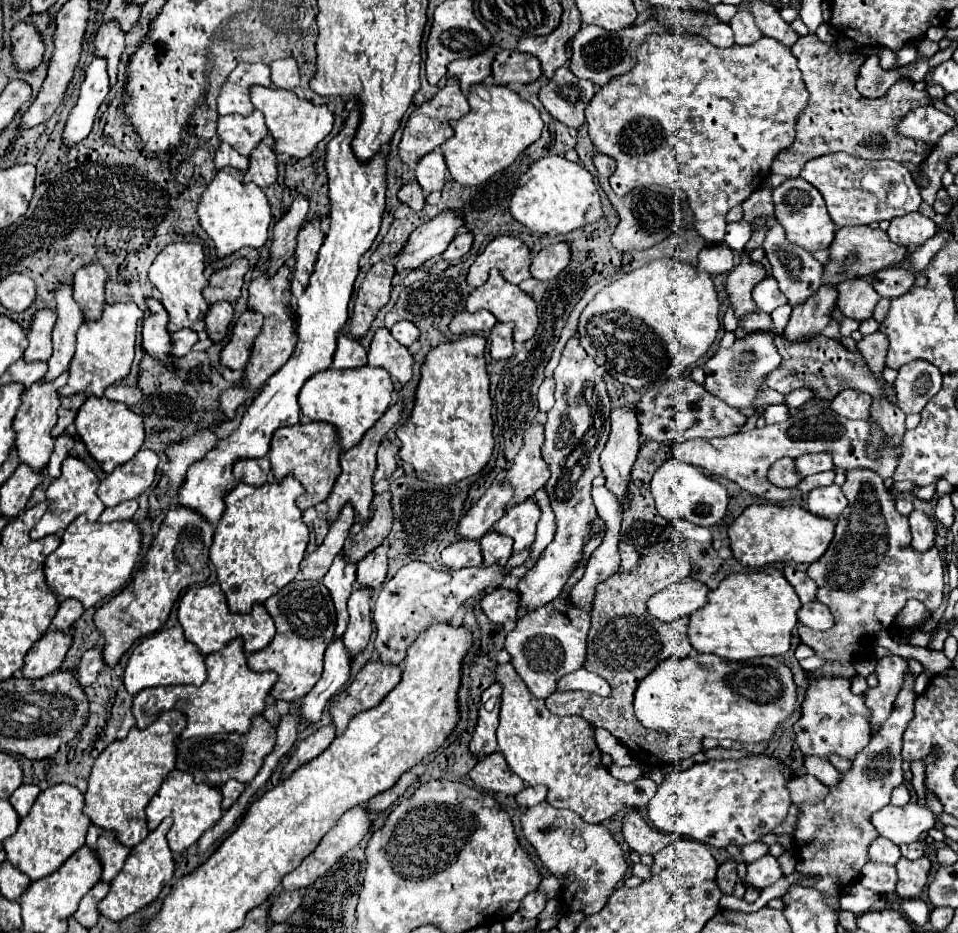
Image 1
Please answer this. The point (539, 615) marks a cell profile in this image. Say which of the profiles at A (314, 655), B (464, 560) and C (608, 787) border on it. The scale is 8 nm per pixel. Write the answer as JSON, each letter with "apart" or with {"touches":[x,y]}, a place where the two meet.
{"A":"apart","B":"apart","C":{"touches":[524,683]}}

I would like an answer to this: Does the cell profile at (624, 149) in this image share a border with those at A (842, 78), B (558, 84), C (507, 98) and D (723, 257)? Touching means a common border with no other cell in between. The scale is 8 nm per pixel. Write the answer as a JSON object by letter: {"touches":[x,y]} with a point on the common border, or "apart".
{"A":{"touches":[800,111]},"B":{"touches":[588,105]},"C":"apart","D":{"touches":[715,243]}}

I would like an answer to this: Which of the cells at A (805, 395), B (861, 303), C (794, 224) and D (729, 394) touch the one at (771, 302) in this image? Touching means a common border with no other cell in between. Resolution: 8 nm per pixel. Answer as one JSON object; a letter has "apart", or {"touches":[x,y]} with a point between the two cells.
{"A":"apart","B":"apart","C":"apart","D":{"touches":[778,307]}}

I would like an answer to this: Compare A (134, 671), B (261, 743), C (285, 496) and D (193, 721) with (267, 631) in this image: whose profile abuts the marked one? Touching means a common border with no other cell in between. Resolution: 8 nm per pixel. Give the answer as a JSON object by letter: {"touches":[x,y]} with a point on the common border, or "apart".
{"A":{"touches":[190,641]},"B":"apart","C":{"touches":[228,607]},"D":{"touches":[226,645]}}

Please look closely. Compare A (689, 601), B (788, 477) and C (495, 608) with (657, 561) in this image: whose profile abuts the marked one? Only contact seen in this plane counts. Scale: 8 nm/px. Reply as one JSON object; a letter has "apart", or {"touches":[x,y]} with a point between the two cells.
{"A":{"touches":[657,592]},"B":"apart","C":"apart"}

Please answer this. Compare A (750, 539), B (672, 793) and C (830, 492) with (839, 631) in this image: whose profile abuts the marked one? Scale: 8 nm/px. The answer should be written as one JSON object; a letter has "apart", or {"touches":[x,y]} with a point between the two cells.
{"A":{"touches":[828,545]},"B":"apart","C":{"touches":[846,505]}}

